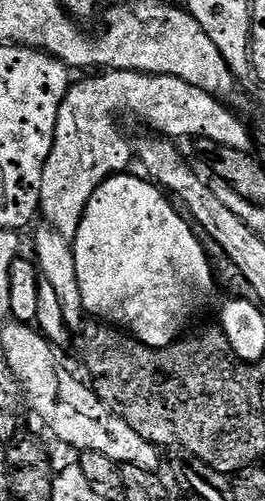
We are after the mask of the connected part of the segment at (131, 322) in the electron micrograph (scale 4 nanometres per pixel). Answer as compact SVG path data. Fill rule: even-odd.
M131 172L113 174L93 192L73 239L77 284L81 284L83 308L90 317L92 314L95 318L103 318L99 320L126 332L149 348L160 350L178 342L191 317L210 304L217 274L211 271L211 262L192 223L167 206L168 199L159 198L160 191L153 188L150 181L142 181L135 182Z

